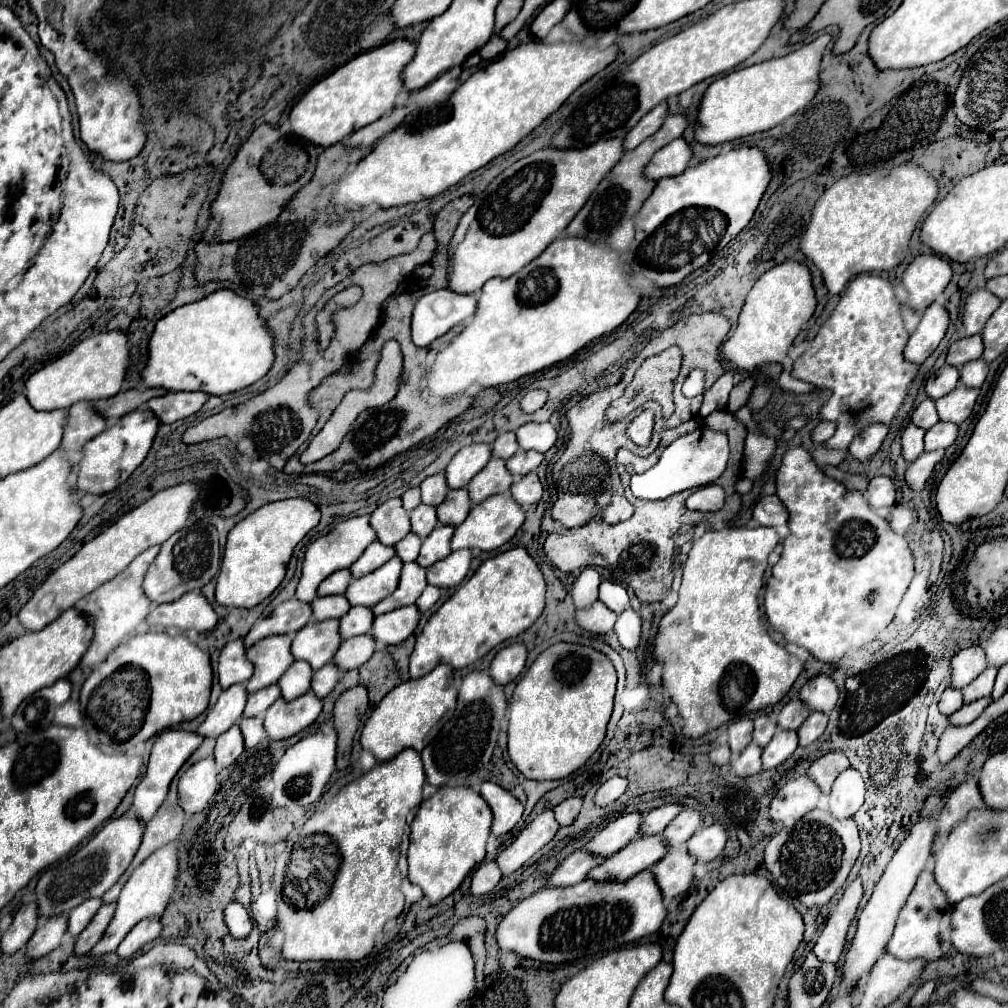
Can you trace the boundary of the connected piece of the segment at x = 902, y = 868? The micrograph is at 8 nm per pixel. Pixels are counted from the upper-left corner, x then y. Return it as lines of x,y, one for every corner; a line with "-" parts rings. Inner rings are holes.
922,818
918,820
906,834
904,842
900,842
896,854
892,856
890,864
886,866
880,882
876,884
868,904
862,908
860,916
858,916
858,928
856,928
856,936
846,952
846,962
844,962
844,986
848,990
854,990
856,986
860,986
864,982
864,978
870,974
872,966
876,964
876,960
880,958
882,950
886,948
886,944
890,942
894,924
896,924
896,916
902,908
902,904
906,902
906,896
912,892
918,874
926,868
928,860
932,858
932,846
934,846
934,838
936,838
936,822
934,818

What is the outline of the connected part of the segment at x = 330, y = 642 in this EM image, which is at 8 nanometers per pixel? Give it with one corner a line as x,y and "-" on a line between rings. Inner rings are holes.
310,620
310,624
306,624
294,634
292,656
296,660
306,660
312,666
312,670
318,670
334,660
338,644
342,644
338,620

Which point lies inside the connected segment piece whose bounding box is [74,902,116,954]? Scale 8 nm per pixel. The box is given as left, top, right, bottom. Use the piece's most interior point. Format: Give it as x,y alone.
95,930

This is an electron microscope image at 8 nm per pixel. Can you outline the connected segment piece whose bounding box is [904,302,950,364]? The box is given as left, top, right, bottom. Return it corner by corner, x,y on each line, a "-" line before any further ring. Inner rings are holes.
938,302
930,304
926,308
918,328
908,338
908,344
904,348
906,360
910,360
914,364
922,364
944,338
948,322
950,322
950,318
948,318
948,312
944,310
944,306

